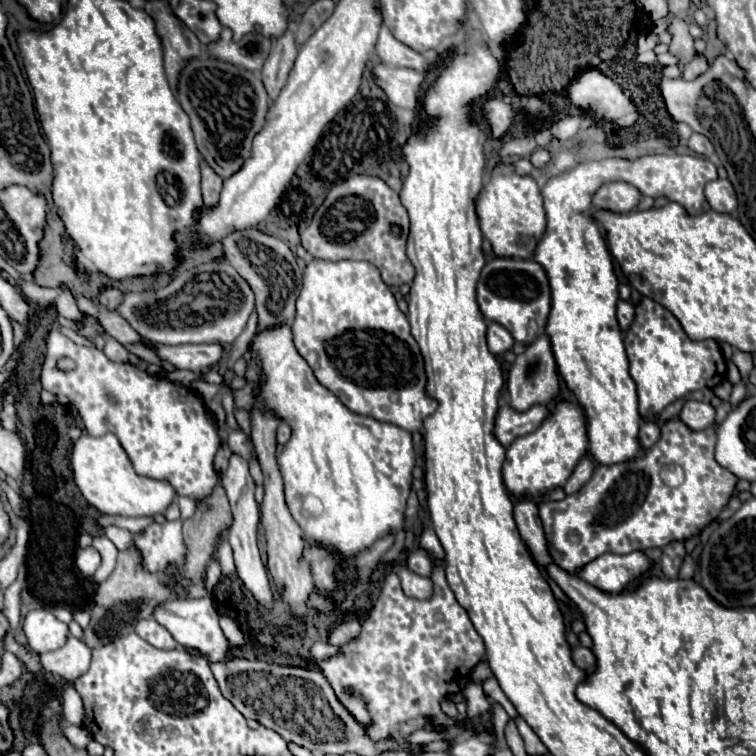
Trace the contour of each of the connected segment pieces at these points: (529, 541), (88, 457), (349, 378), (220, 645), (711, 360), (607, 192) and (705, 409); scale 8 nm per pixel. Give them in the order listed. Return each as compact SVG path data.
M518 500L514 504L514 520L522 540L526 542L530 554L538 564L550 564L552 556L548 556L548 540L544 536L544 528L540 524L536 502Z
M82 434L72 448L70 466L74 472L74 480L82 496L100 512L120 514L120 516L156 516L166 512L170 502L176 498L176 492L168 482L152 480L134 472L126 452L122 450L118 438L114 434L90 436Z
M310 260L304 270L304 288L296 300L292 334L298 352L310 364L316 378L348 408L352 406L352 412L396 424L408 432L416 432L422 428L422 420L436 410L436 400L428 398L424 390L424 362L418 344L410 334L408 318L398 310L390 288L382 282L380 272L372 264L352 260Z
M210 594L204 598L194 598L194 600L178 600L178 598L168 598L164 604L158 604L152 612L152 618L164 626L172 638L188 648L188 650L198 650L202 656L206 656L210 662L228 662L232 660L232 644L224 636L220 624L218 624L218 610L214 606L214 600Z
M642 298L636 306L634 322L624 336L624 348L630 360L630 376L638 386L638 408L644 420L654 420L672 402L700 388L714 388L726 378L726 360L718 342L690 340L672 312L650 298Z
M608 182L594 194L592 204L596 208L606 208L612 212L630 212L638 206L640 198L640 190L632 188L632 184Z
M686 400L680 412L680 420L688 424L692 430L704 430L714 422L716 410L708 402L698 402L698 400Z

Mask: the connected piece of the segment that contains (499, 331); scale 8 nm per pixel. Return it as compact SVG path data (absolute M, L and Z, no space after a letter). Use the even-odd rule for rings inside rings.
M496 322L488 324L486 338L488 338L488 348L490 348L492 354L502 354L502 352L506 352L506 350L510 350L514 346L512 334L504 326L500 326Z

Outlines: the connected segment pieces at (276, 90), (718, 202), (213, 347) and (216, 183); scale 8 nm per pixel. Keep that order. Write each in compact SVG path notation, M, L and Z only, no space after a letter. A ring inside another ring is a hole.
M288 30L282 38L278 38L272 46L272 52L262 68L262 84L270 96L270 102L282 92L284 84L288 82L288 72L298 56L298 48L294 44L294 34Z
M712 180L706 184L706 200L716 212L730 214L736 210L736 194L728 180Z
M148 342L144 344L146 348L154 350L154 354L174 366L174 368L186 368L192 372L200 372L208 366L214 366L222 360L224 348L220 344L184 344L184 346L166 346L166 344L156 344Z
M202 162L202 196L208 208L214 208L218 204L220 188L222 188L222 178L206 162Z

